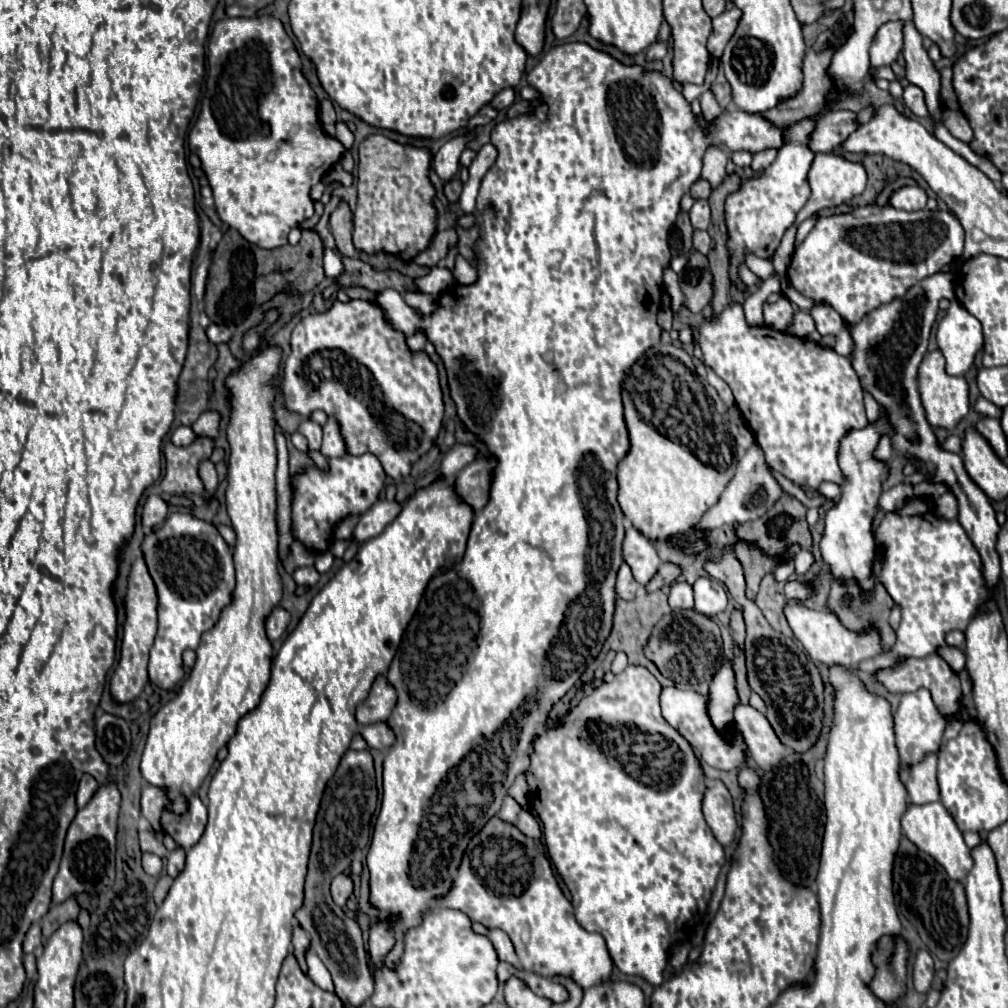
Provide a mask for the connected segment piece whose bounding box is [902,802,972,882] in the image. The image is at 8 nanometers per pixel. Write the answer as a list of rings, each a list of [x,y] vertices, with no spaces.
[[[940,802],[924,804],[924,806],[910,806],[906,814],[902,816],[902,832],[904,836],[916,844],[922,852],[930,854],[946,872],[952,880],[964,882],[968,872],[972,870],[972,858],[970,858],[970,848],[966,846],[960,828],[948,814],[948,810]]]

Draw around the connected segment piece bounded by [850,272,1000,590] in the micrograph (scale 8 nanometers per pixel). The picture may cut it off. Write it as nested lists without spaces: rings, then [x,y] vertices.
[[[938,272],[936,276],[928,276],[914,284],[906,296],[900,300],[888,302],[866,314],[858,324],[852,326],[852,354],[850,362],[854,372],[858,374],[860,386],[864,392],[872,394],[872,398],[880,404],[886,412],[890,434],[892,434],[892,448],[908,458],[910,462],[920,464],[916,468],[918,474],[926,476],[926,482],[944,484],[958,500],[958,522],[966,530],[968,538],[972,540],[976,552],[982,560],[982,576],[986,588],[994,590],[1000,580],[1000,558],[996,554],[996,538],[1000,526],[994,516],[994,508],[988,496],[970,480],[962,466],[962,458],[954,452],[946,452],[926,420],[926,412],[918,392],[916,370],[920,366],[922,356],[928,348],[928,338],[932,324],[938,314],[938,302],[942,298],[954,296],[954,282],[952,274]]]

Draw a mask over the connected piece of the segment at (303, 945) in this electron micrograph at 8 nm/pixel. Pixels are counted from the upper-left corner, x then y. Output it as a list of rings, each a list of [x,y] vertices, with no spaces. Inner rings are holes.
[[[296,926],[296,928],[294,928],[294,938],[292,938],[292,942],[294,942],[294,956],[298,958],[300,968],[306,972],[304,954],[306,954],[306,950],[308,950],[308,936],[304,936],[304,930],[302,930],[300,926]]]

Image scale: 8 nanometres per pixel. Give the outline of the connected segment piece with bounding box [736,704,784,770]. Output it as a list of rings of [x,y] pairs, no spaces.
[[[736,706],[736,724],[744,734],[744,742],[762,770],[772,770],[784,758],[784,744],[778,740],[776,732],[768,720],[752,706]]]

